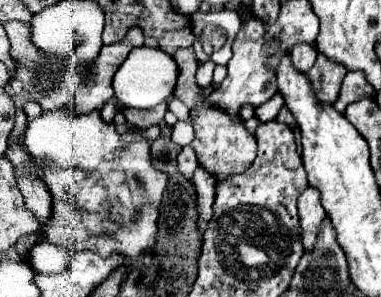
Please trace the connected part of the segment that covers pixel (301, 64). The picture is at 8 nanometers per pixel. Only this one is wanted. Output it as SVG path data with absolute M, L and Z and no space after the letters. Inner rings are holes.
M299 43L291 49L291 57L293 57L293 65L299 69L299 71L309 71L317 59L317 49L309 43Z

